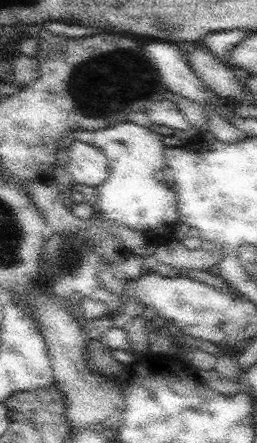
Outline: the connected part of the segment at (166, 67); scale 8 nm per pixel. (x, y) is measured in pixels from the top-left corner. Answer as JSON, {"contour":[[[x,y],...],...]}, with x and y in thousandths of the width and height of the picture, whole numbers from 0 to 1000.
{"contour":[[[591,95],[591,99],[560,99],[568,104],[564,117],[572,131],[615,156],[626,167],[630,181],[654,199],[654,208],[673,212],[700,212],[732,226],[755,226],[770,235],[817,235],[856,262],[872,262],[879,271],[895,273],[895,262],[911,257],[911,248],[922,239],[918,230],[891,221],[864,221],[840,212],[825,201],[802,194],[802,187],[786,183],[786,174],[763,167],[763,160],[747,156],[743,140],[735,140],[732,122],[720,113],[708,113],[685,97],[661,95]]]}

